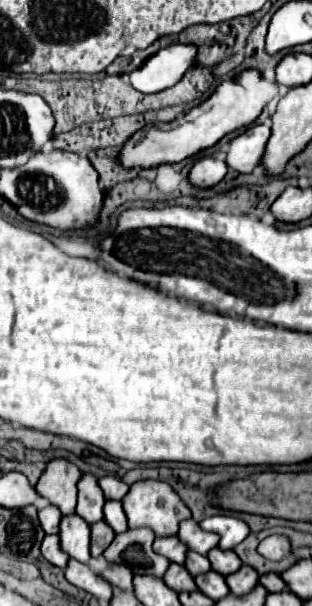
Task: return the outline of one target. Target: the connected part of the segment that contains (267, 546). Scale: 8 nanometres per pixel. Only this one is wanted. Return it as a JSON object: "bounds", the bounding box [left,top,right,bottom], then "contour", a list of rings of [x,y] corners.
{"bounds":[258,536,290,560],"contour":[[[268,536],[260,542],[258,552],[268,560],[282,560],[290,554],[290,540],[286,536]]]}

